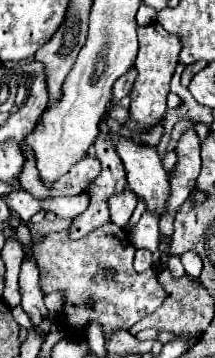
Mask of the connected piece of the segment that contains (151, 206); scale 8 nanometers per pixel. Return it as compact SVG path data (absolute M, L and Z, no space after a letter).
M120 136L116 152L126 168L128 188L148 202L148 210L164 212L164 204L170 196L168 172L156 154L156 148L136 142L134 138Z

